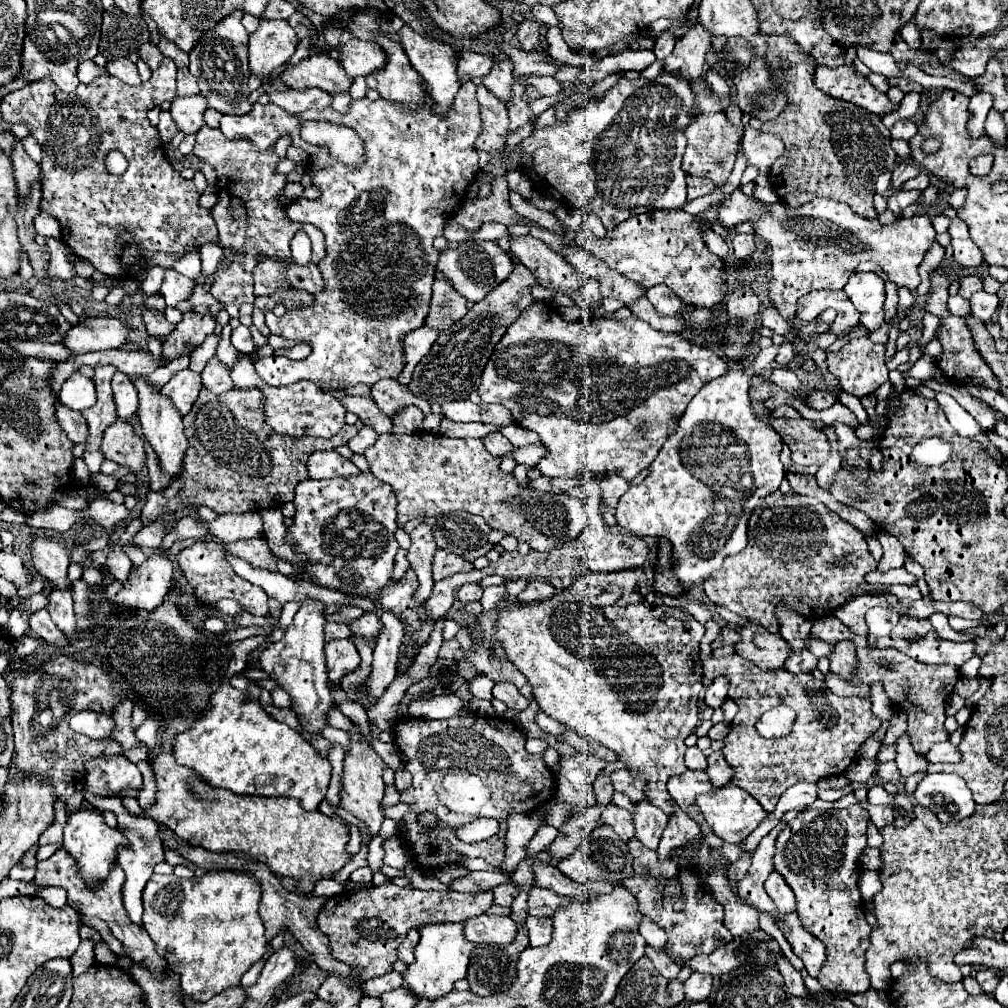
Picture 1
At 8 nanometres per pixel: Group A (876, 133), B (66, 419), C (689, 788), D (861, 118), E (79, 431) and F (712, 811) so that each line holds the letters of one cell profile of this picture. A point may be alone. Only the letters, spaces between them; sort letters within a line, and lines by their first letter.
A D
B E
C
F

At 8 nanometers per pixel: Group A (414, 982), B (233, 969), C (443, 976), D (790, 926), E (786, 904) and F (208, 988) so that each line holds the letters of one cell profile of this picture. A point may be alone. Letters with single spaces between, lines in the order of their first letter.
A C
B F
D
E

